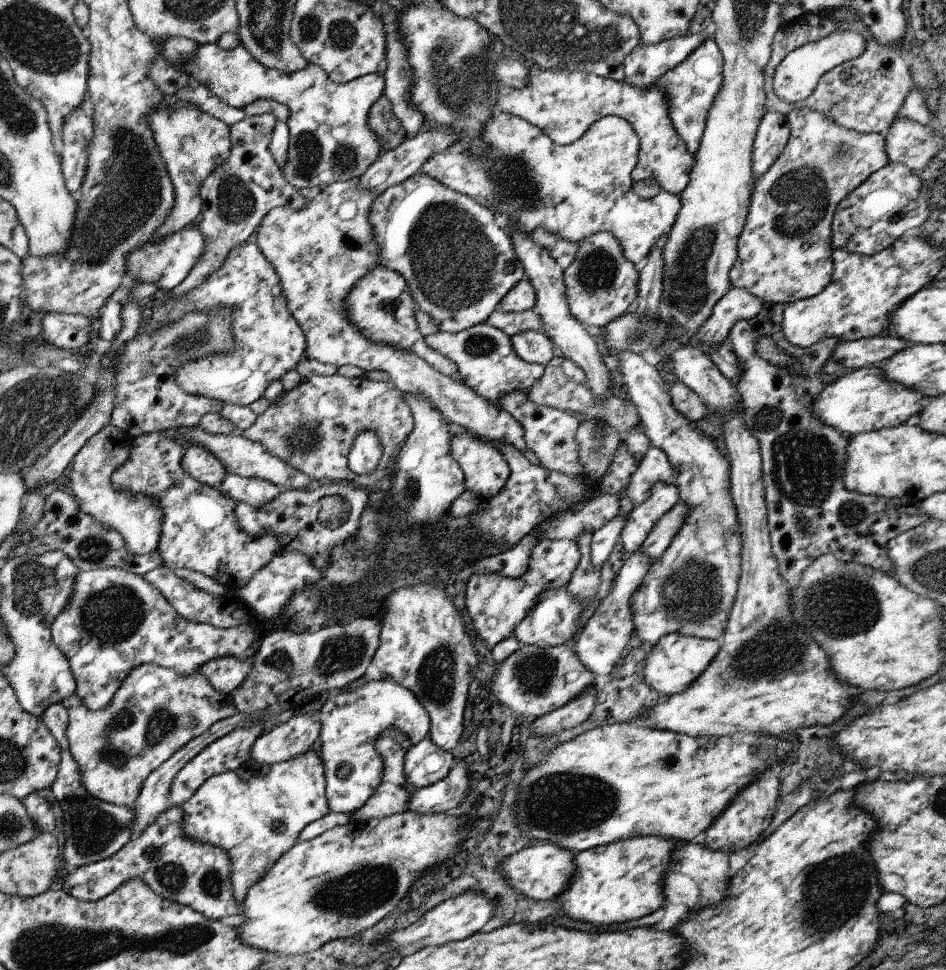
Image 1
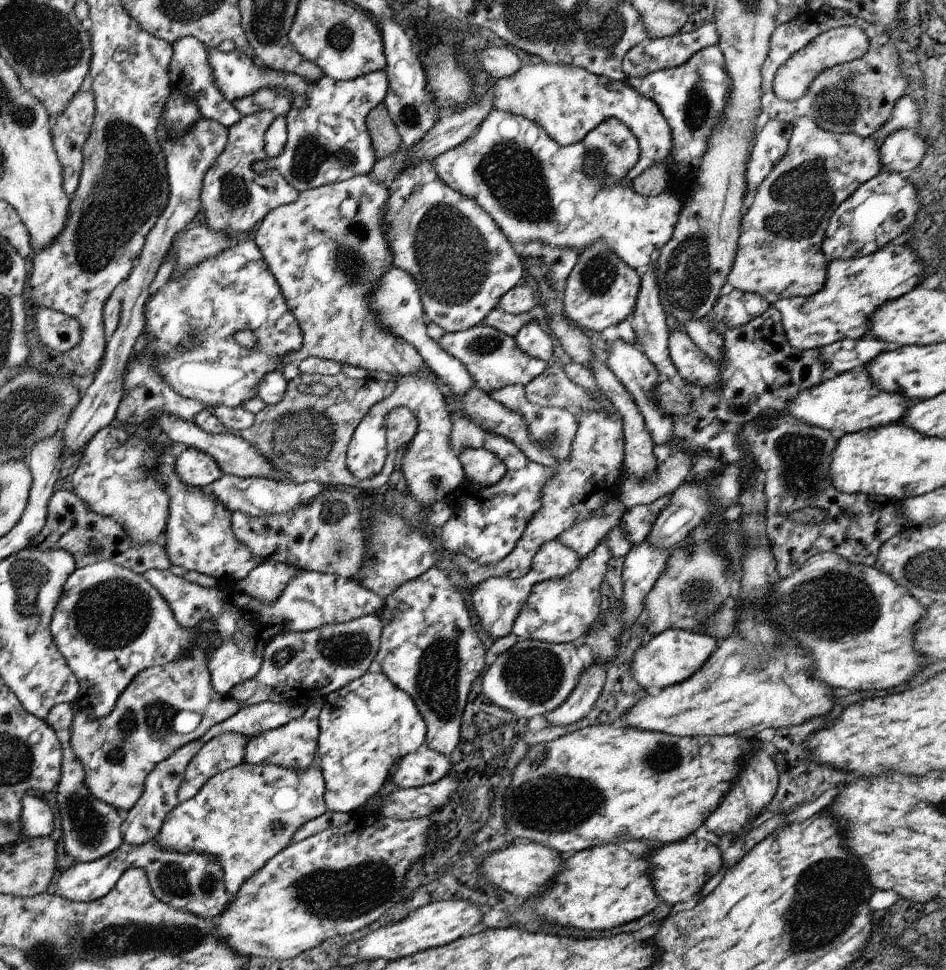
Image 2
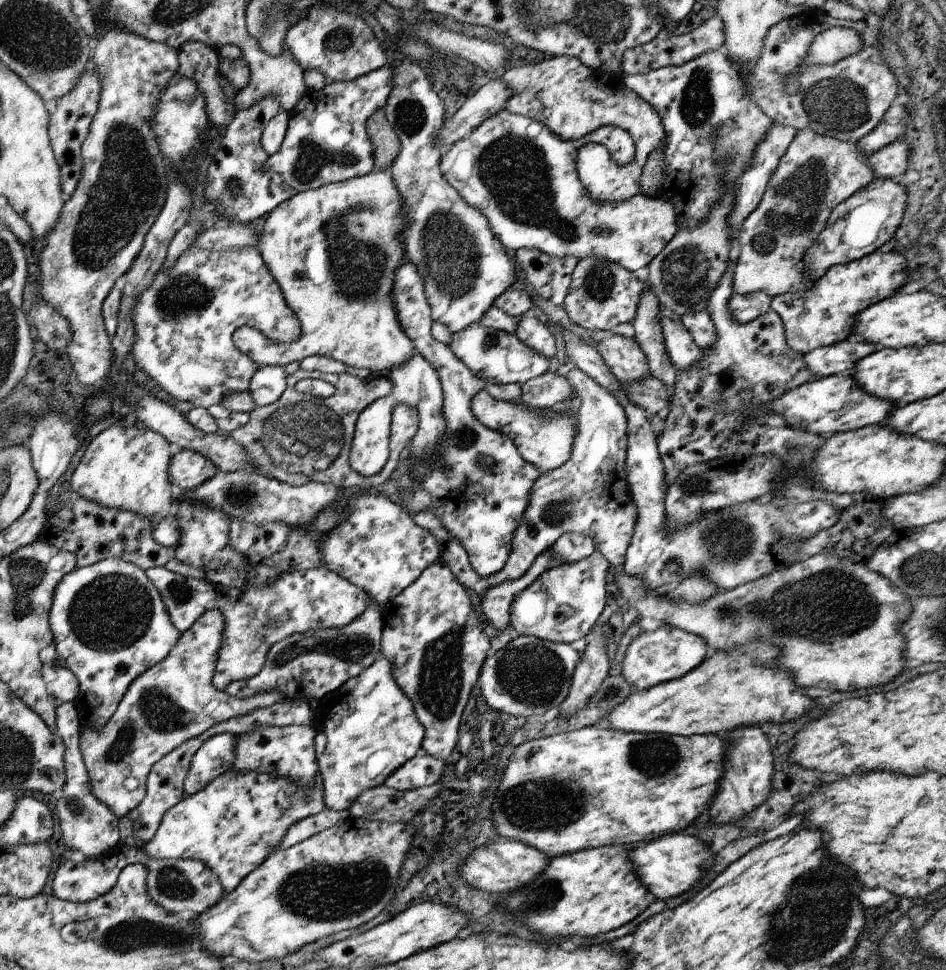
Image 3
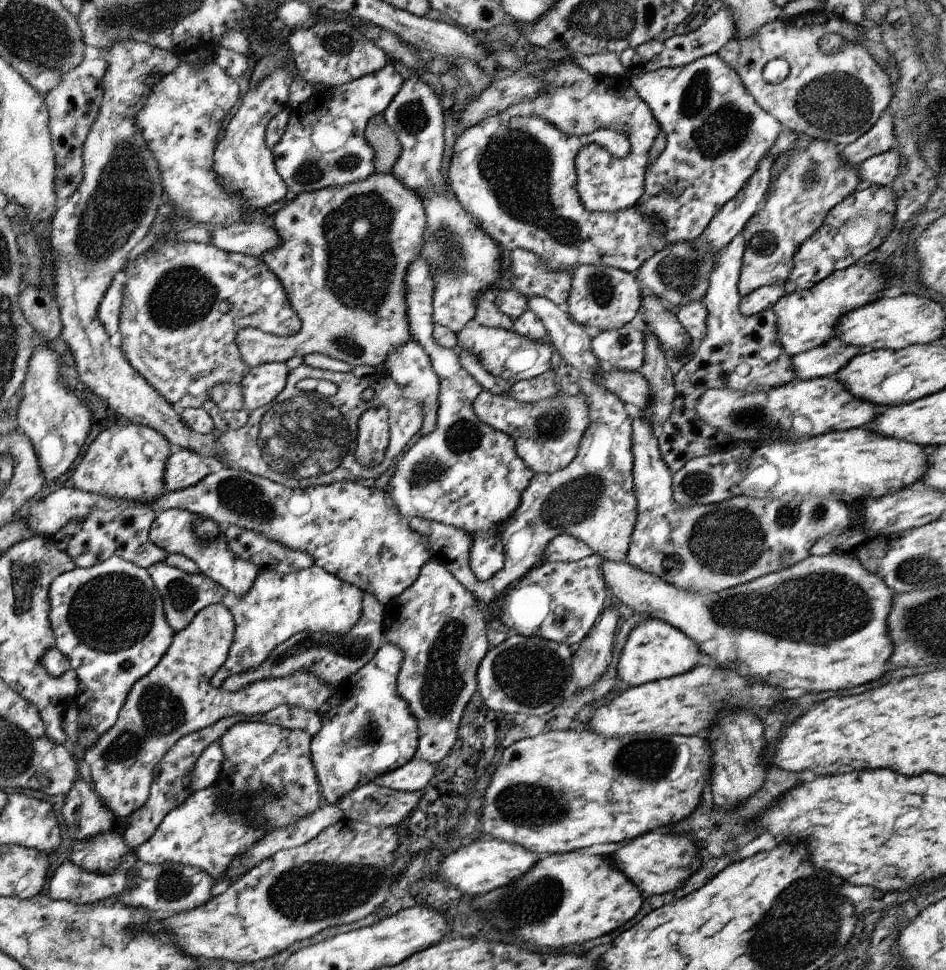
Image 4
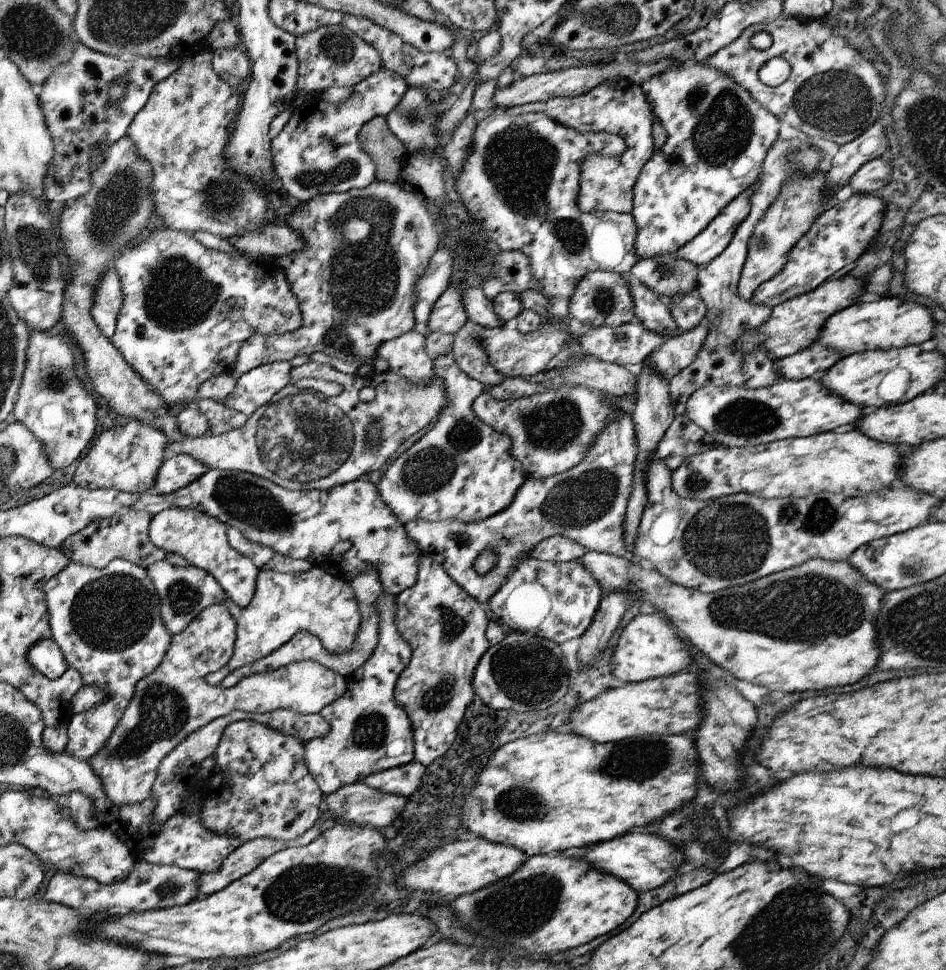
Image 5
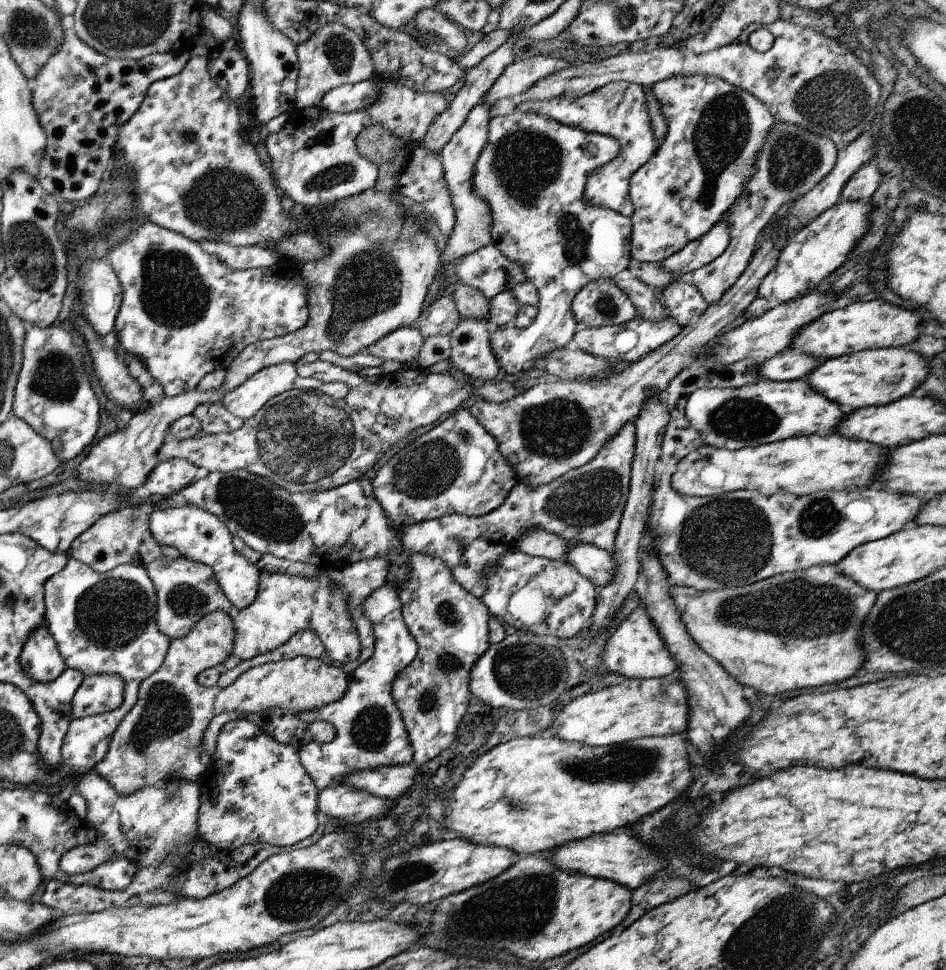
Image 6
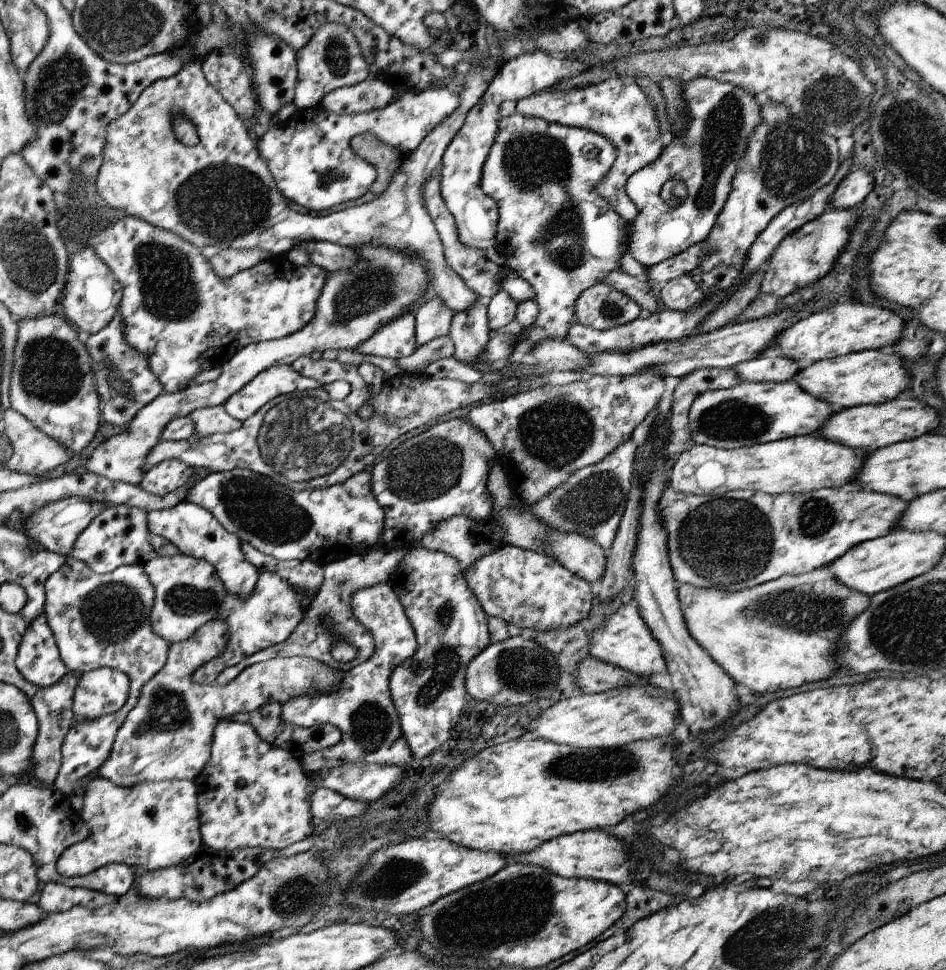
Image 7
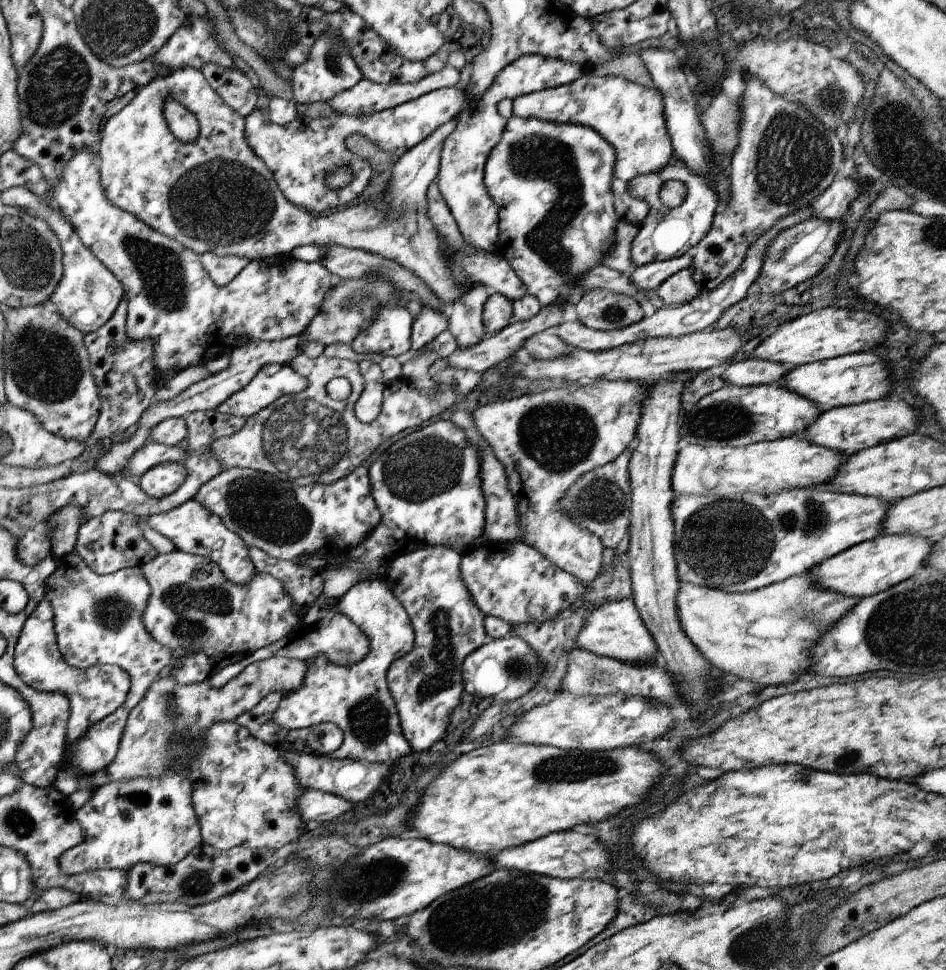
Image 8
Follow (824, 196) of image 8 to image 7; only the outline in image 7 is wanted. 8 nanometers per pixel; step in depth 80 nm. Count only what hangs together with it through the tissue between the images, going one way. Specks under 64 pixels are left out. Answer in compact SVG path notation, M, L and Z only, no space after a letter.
M861 168L847 173L836 186L829 208L851 209L858 206L863 198L872 192L875 182L873 177Z

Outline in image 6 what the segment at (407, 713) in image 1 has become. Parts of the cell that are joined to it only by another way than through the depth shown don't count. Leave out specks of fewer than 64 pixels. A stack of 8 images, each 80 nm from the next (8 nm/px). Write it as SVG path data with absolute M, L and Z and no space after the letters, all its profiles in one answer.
M383 585L366 597L362 609L372 622L374 652L355 674L349 675L346 693L338 701L318 709L298 713L298 719L309 722L319 719L333 725L335 736L326 743L309 743L299 750L301 763L318 790L341 783L355 771L412 763L412 748L404 724L391 696L395 675L417 656L417 643L407 630L401 613L397 589Z

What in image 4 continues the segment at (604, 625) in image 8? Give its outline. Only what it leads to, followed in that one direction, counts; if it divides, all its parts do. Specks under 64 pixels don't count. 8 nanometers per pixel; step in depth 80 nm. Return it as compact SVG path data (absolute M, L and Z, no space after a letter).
M648 617L628 633L616 666L617 680L625 682L628 687L636 687L683 674L697 664L699 652L697 643L686 634L666 622Z

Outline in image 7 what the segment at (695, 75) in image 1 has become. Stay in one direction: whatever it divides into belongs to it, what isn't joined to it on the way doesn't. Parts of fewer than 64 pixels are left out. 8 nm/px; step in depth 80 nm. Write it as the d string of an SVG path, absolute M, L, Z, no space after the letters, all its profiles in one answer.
M697 77L682 81L680 89L680 98L686 104L689 116L686 129L680 137L672 136L669 144L662 148L662 153L652 163L637 170L626 182L626 193L639 210L637 218L631 222L629 253L644 267L671 258L707 238L730 193L731 179L747 147L752 130L762 121L761 104L756 101L757 98L731 83L719 82L711 77Z

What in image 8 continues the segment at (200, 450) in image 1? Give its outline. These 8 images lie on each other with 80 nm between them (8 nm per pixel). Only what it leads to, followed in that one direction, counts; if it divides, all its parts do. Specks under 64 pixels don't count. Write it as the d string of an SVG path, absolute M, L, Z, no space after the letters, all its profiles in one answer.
M164 462L146 470L136 482L147 496L158 499L173 493L185 480L186 469L182 463Z

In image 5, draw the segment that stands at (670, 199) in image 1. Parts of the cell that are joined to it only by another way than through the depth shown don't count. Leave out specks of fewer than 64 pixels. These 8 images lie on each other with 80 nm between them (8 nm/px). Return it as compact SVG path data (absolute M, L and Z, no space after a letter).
M497 110L493 111L491 114L479 118L477 122L477 128L475 128L473 150L470 152L469 157L466 158L465 166L460 175L457 175L454 178L454 186L450 189L451 194L461 200L464 208L465 214L468 215L475 223L480 225L484 238L486 240L495 240L495 244L500 248L501 251L512 251L520 250L523 251L523 254L529 259L530 267L532 270L532 275L542 284L541 294L544 297L547 297L548 308L546 309L546 318L541 319L541 326L533 332L521 334L515 327L514 324L503 324L500 327L479 327L473 322L466 321L467 326L477 328L478 338L481 339L481 344L483 350L485 350L487 356L489 356L489 364L496 370L499 371L500 375L503 375L504 378L513 378L521 376L533 376L537 372L545 370L547 362L553 358L553 356L560 356L561 350L566 345L567 341L570 341L571 330L569 328L571 323L571 318L569 318L569 300L575 286L578 282L582 280L585 274L594 271L611 271L619 274L627 272L633 268L634 264L639 260L635 252L634 242L637 240L638 227L634 222L634 217L631 214L615 214L611 211L603 212L586 212L583 211L578 206L578 189L579 189L579 174L581 162L587 158L589 160L590 155L605 155L608 157L616 157L620 154L623 154L623 151L626 149L625 140L620 136L597 131L596 133L583 133L579 131L574 131L571 127L561 126L559 123L556 123L553 119L550 119L547 115L543 113L529 113L522 115L511 114L508 110Z

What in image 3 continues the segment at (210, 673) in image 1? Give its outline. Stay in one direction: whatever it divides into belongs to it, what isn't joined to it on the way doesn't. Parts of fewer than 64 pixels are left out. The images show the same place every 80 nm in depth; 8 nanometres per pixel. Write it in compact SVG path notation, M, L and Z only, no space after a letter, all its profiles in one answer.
M151 567L146 577L158 589L170 621L182 633L203 613L215 609L222 614L224 627L211 685L224 691L233 681L254 677L265 664L270 646L293 633L315 629L340 629L354 621L370 605L370 595L342 575L325 567L281 573L273 583L261 587L226 587L185 578L165 567Z

